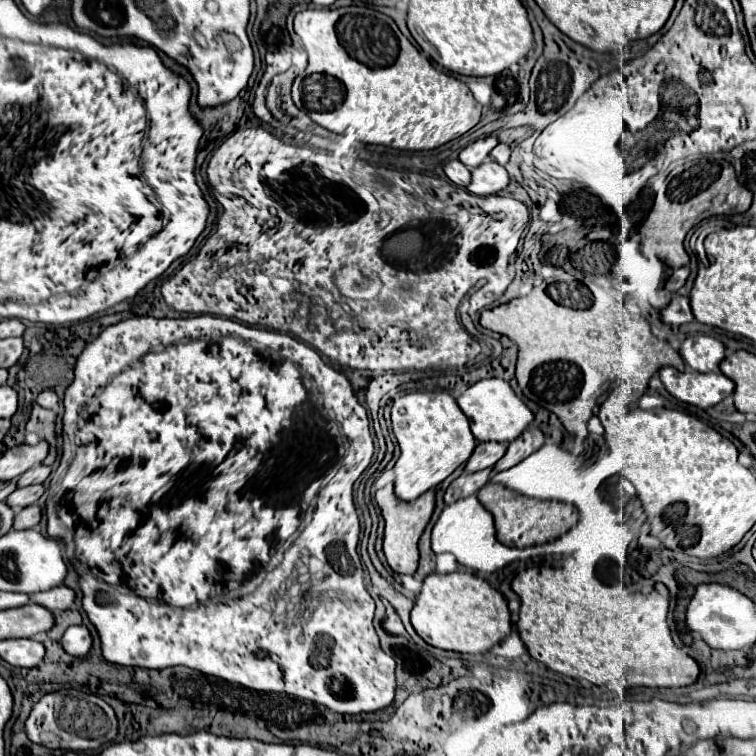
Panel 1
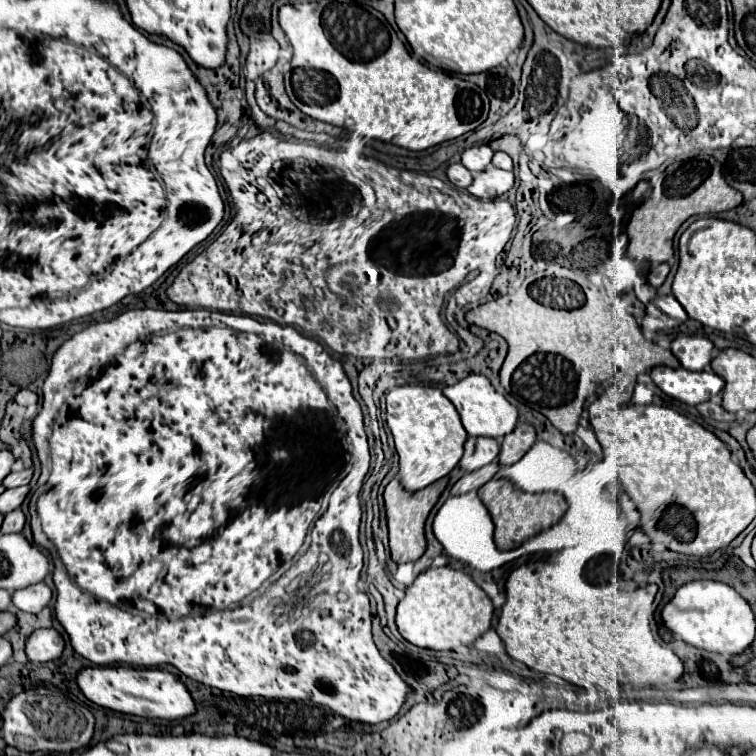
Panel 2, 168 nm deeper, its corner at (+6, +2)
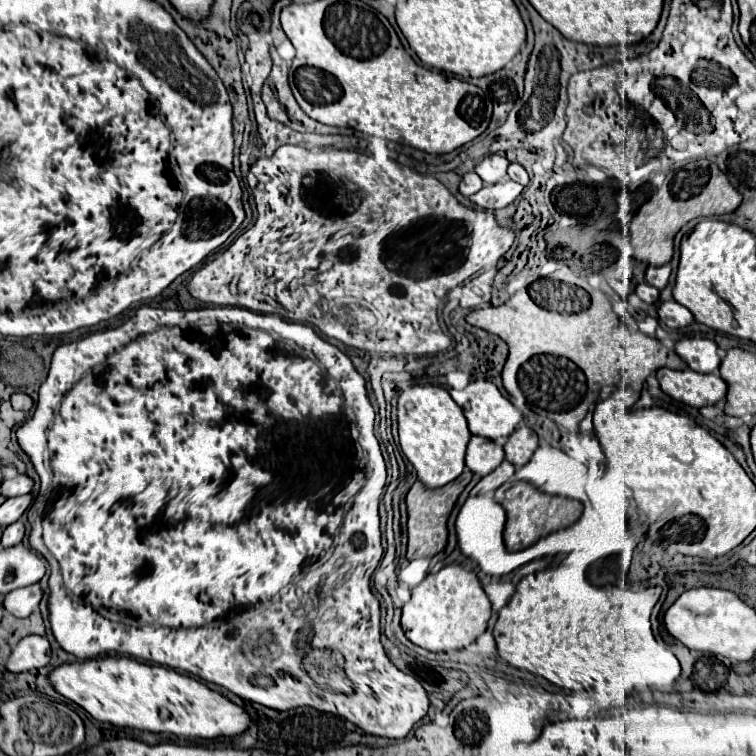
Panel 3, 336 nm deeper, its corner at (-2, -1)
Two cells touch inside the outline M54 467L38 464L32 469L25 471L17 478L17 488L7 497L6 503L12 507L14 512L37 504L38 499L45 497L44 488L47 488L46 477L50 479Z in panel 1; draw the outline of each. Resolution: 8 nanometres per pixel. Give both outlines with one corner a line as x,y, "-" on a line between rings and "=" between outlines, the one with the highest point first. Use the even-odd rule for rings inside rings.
38,464
25,471
20,478
17,478
17,488
28,487
28,485
32,484
46,484
48,483
46,477
50,479
53,470
54,467
=
32,484
24,488
16,488
10,496
7,497
6,503
12,507
14,512
37,504
38,499
45,497
44,488
46,484

